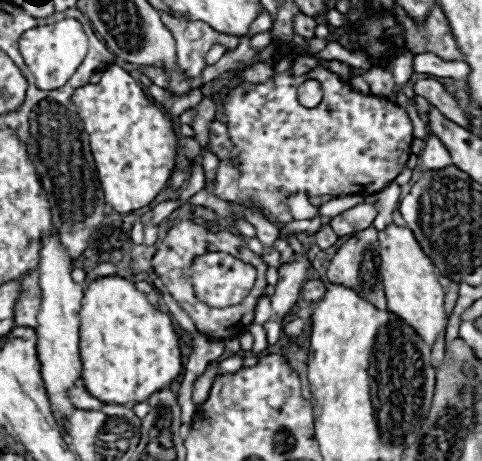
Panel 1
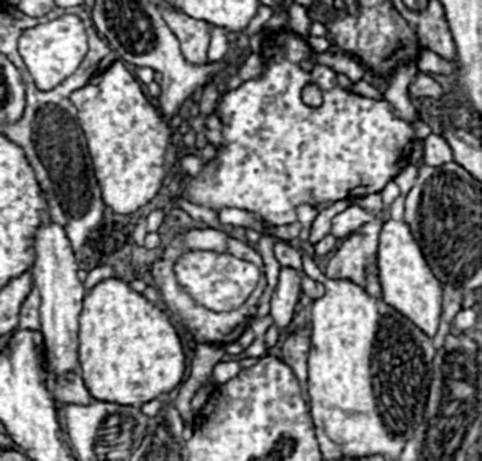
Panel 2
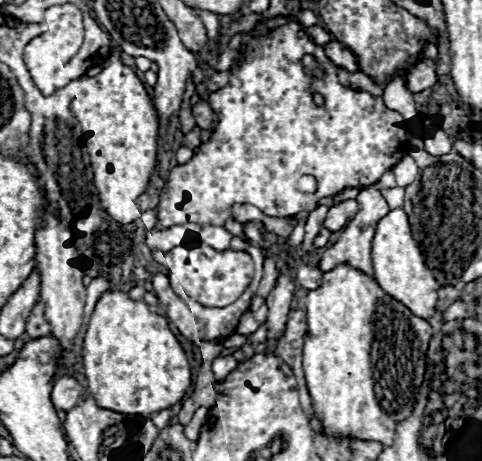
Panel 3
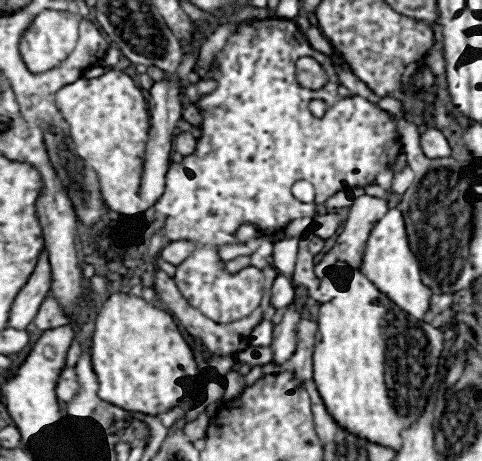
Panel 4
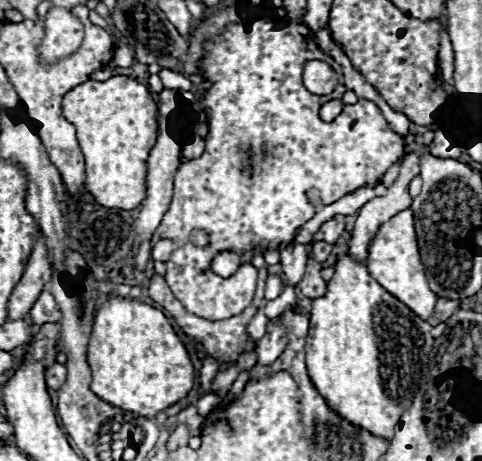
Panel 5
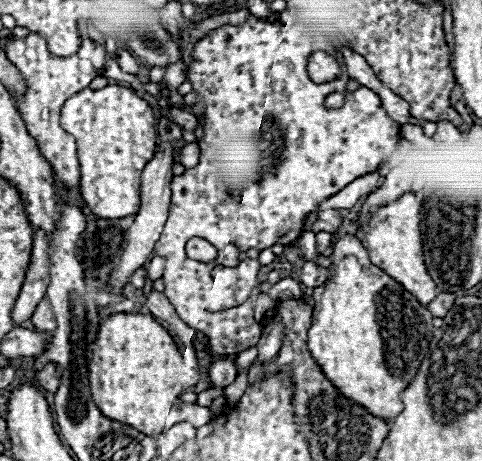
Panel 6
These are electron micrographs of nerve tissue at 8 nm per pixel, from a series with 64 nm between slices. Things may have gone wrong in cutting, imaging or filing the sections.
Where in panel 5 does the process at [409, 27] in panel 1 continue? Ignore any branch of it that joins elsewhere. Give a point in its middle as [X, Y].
[422, 0]

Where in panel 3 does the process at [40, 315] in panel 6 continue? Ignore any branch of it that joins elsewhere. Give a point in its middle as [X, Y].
[37, 326]

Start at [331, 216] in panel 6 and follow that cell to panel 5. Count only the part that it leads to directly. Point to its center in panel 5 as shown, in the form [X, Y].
[331, 230]

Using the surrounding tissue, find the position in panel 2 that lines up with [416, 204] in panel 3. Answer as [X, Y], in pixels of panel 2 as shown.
[419, 212]

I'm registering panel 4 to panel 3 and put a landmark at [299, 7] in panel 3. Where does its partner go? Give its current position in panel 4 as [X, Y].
[294, 11]

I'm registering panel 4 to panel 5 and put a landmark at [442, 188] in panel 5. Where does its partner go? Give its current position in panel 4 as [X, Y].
[434, 184]

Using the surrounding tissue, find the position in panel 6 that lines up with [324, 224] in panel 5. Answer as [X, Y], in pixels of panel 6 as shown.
[326, 214]

